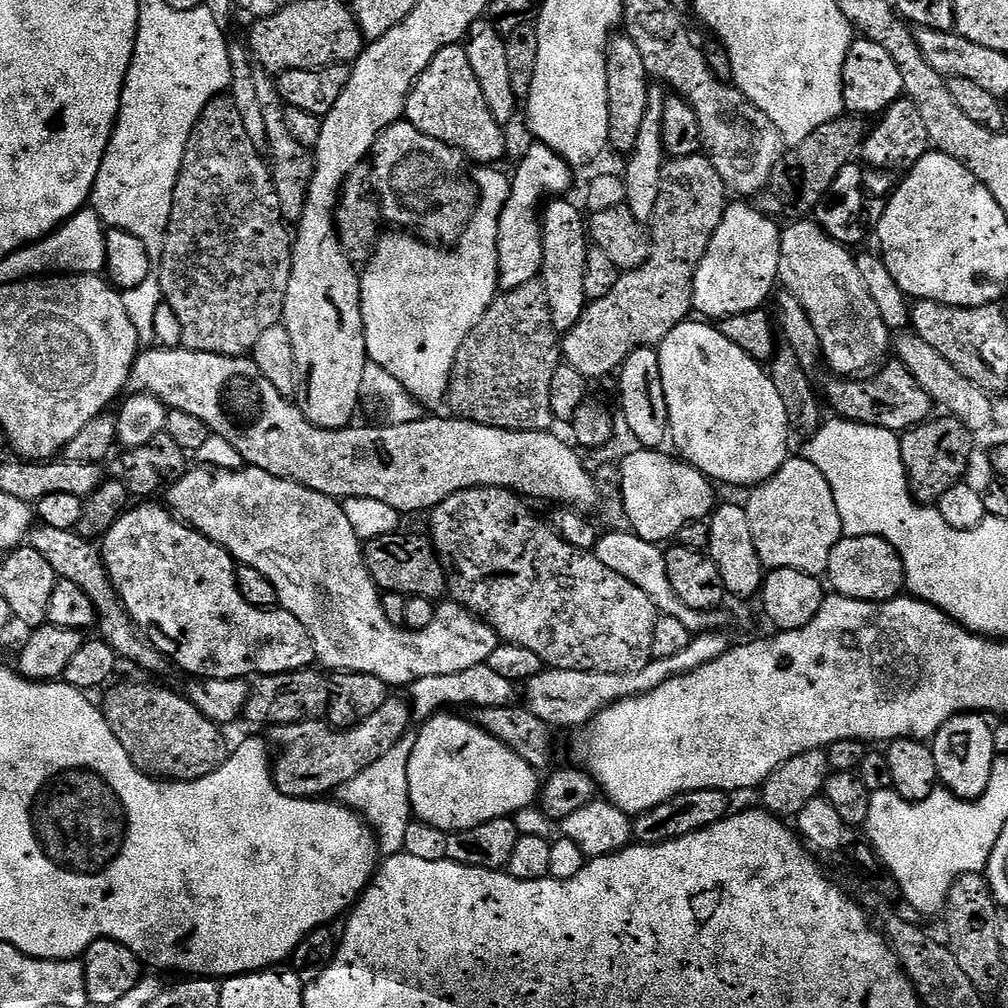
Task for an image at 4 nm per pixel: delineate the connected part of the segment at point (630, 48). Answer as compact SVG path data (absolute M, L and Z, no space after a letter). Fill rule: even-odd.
M627 34L613 35L604 52L606 58L606 94L610 110L610 130L608 142L611 151L627 154L634 150L634 142L638 142L638 130L642 126L642 118L648 105L648 89L650 77L646 70L646 62L642 62L642 53Z

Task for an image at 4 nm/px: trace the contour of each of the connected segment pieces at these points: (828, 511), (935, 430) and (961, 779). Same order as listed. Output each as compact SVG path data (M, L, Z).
M790 458L766 483L755 485L747 496L750 534L754 534L754 546L758 546L758 558L765 569L802 570L823 577L830 552L844 536L844 527L842 518L838 518L838 506L834 506L830 482L826 482L822 470L809 460Z
M938 416L925 420L917 428L909 428L900 436L902 466L908 476L908 489L912 491L912 499L925 506L939 505L942 494L967 477L964 475L972 460L972 429L967 428L956 416Z
M965 714L950 718L930 741L934 766L938 766L939 783L960 800L977 800L990 782L996 752L996 736L980 714Z

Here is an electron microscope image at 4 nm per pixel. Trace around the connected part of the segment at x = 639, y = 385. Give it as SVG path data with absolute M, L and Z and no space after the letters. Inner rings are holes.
M639 348L626 358L626 362L618 369L620 376L620 408L624 411L624 424L628 432L637 440L644 450L660 450L670 440L668 426L668 407L666 406L666 390L662 390L662 366L660 353L656 348Z

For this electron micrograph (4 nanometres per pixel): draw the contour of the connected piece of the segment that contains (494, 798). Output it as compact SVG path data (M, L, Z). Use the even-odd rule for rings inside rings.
M448 714L431 716L419 725L420 732L415 733L416 741L408 767L408 789L415 819L446 833L457 832L470 830L470 826L482 826L482 822L490 822L494 818L512 818L524 807L537 803L541 785L537 769L522 762L514 750L510 750L498 738L486 734L486 730L482 730L471 719L444 715Z

